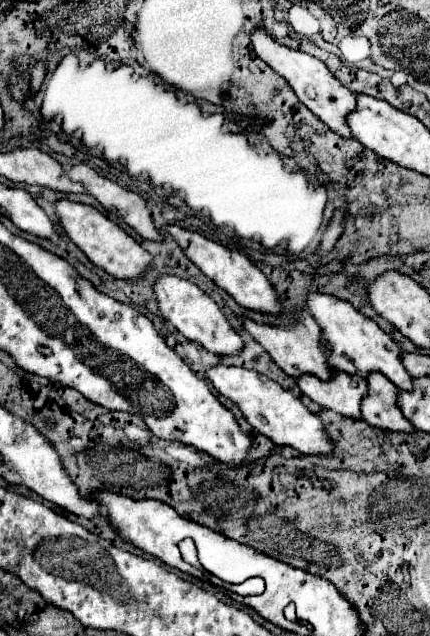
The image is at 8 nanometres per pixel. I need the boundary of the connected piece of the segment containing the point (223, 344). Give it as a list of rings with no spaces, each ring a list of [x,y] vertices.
[[[161,275],[161,277],[157,277],[157,281],[153,285],[153,293],[157,297],[161,315],[189,341],[195,341],[195,343],[203,345],[207,351],[217,353],[217,355],[231,355],[241,349],[241,345],[243,345],[241,337],[231,329],[231,325],[227,323],[227,319],[223,317],[223,313],[219,311],[215,301],[211,297],[207,297],[195,283],[175,277],[175,275]]]

